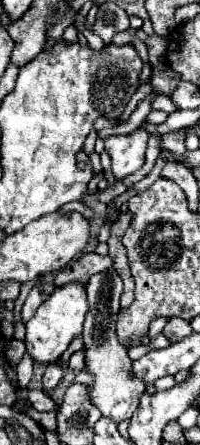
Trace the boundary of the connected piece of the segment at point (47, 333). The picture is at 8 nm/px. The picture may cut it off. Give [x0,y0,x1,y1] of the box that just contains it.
[26,283,88,363]

